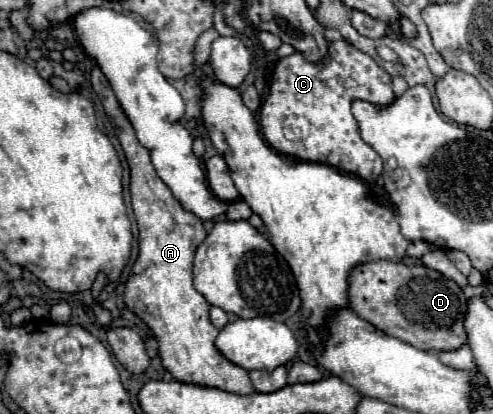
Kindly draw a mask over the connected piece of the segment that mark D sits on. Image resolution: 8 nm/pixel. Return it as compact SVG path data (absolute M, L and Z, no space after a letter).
M392 261L358 265L350 275L348 299L352 311L364 321L416 349L440 353L456 351L468 343L464 329L468 299L456 281L446 279L434 269Z

